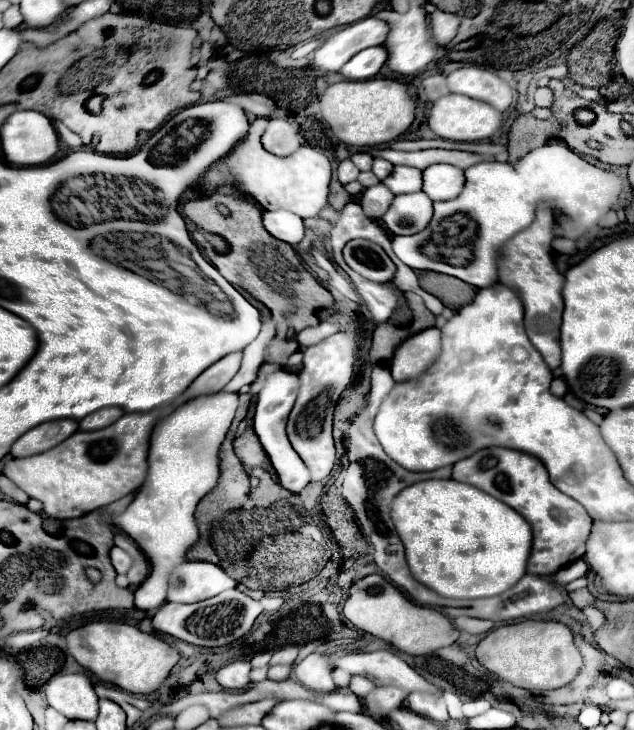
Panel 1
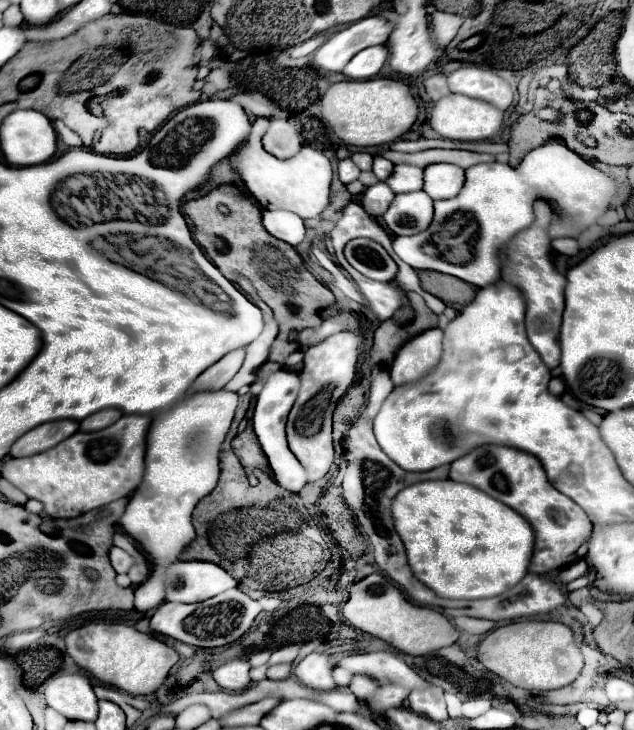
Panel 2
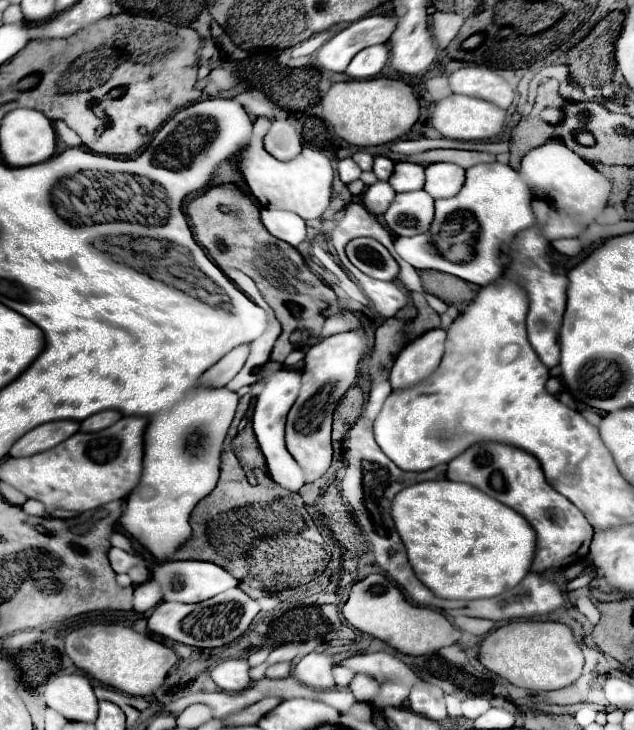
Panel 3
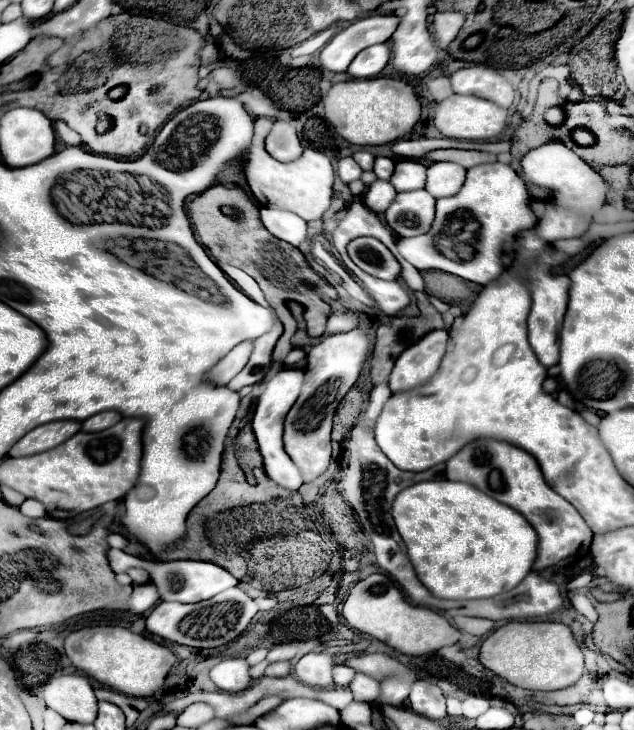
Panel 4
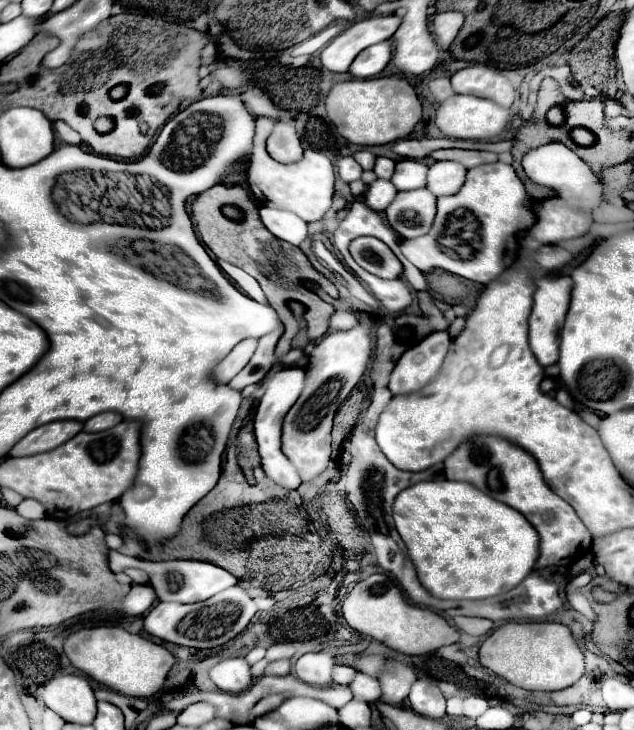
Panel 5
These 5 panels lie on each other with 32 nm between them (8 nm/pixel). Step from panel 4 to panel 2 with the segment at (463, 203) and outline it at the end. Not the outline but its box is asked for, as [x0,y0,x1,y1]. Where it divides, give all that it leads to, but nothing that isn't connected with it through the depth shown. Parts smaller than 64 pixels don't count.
[394,162,542,286]

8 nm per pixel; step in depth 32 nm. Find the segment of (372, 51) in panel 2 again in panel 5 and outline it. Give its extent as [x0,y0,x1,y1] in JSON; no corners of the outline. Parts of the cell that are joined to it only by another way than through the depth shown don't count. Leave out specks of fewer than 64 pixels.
[350,40,392,78]

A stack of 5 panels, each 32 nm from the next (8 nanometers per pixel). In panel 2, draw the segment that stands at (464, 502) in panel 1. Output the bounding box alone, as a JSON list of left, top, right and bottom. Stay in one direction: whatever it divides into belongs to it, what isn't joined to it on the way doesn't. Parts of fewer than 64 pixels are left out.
[392,480,534,600]

